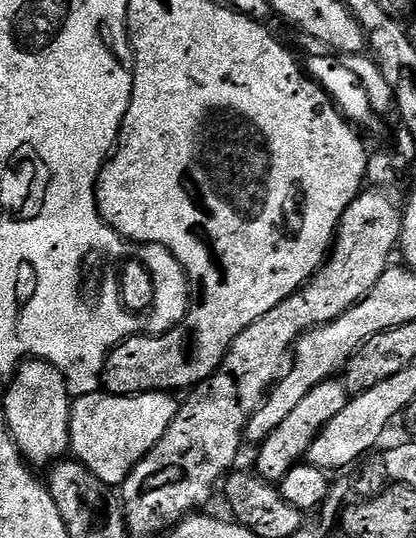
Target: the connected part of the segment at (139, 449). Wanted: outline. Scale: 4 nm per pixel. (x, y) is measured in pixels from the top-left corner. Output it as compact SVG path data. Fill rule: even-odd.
M167 391L142 394L85 394L70 403L70 454L105 486L121 488L134 465L163 439L179 408Z

